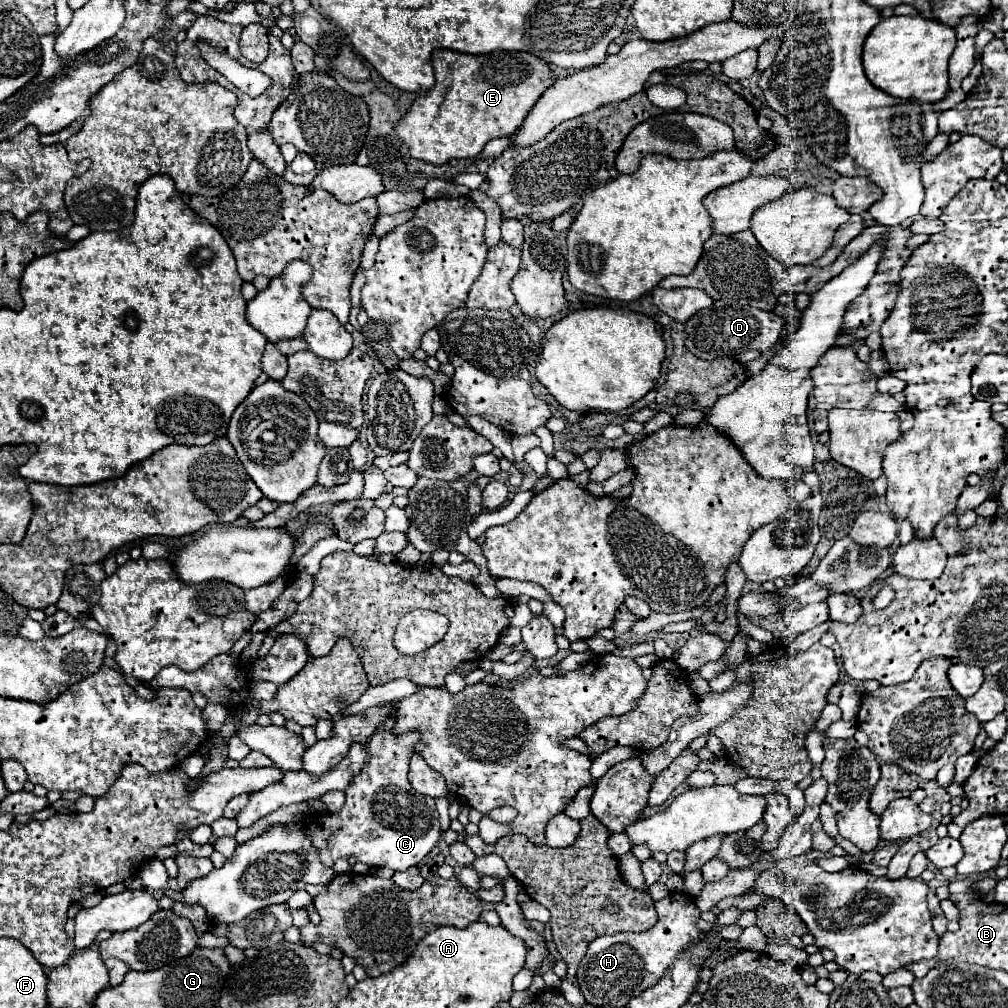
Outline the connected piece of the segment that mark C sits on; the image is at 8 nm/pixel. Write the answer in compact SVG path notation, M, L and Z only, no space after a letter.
M420 732L374 734L370 740L370 764L350 782L346 802L336 814L320 814L306 818L306 832L320 850L320 860L328 866L338 858L356 856L370 868L388 866L392 870L408 870L416 866L440 840L440 820L430 796L414 792L406 774L410 758L416 754Z

